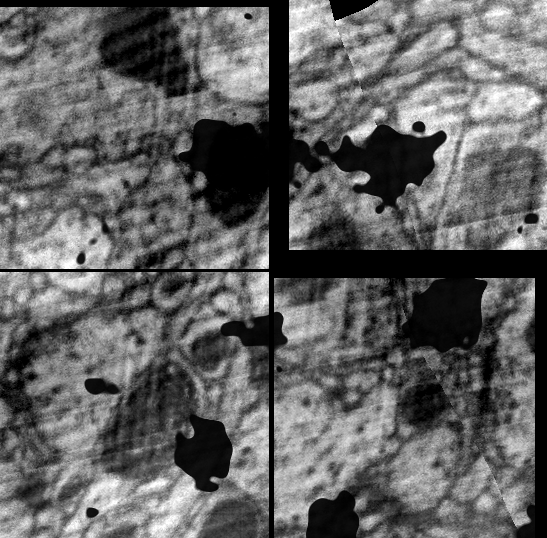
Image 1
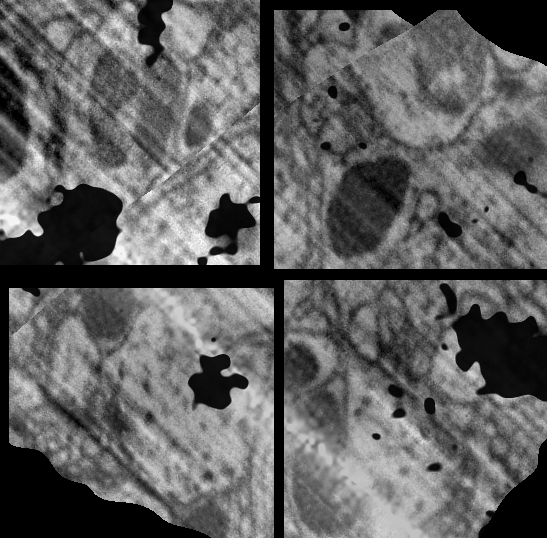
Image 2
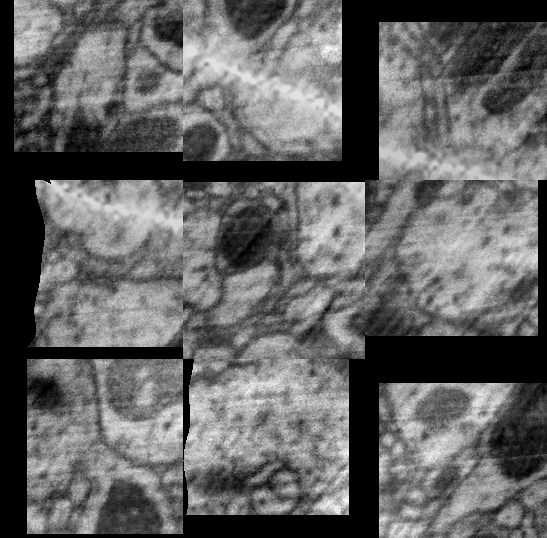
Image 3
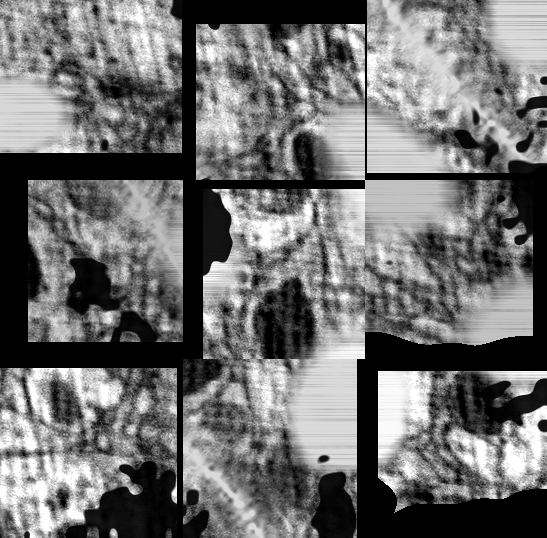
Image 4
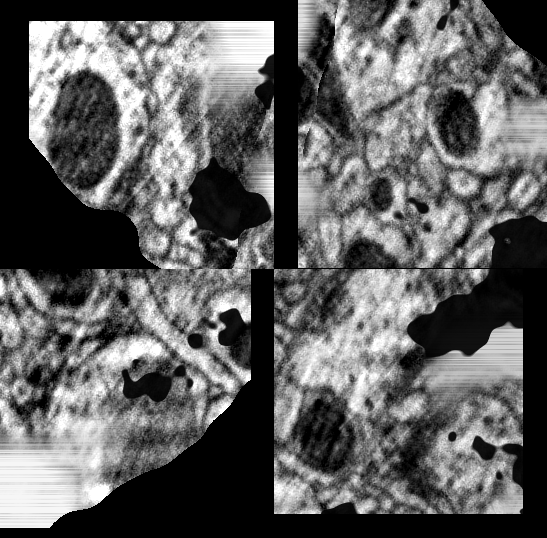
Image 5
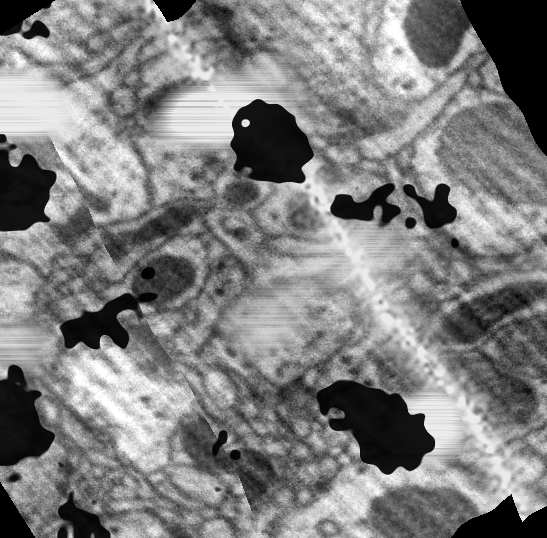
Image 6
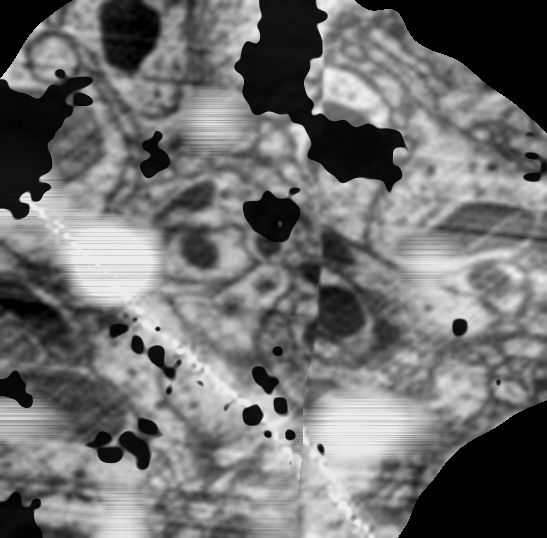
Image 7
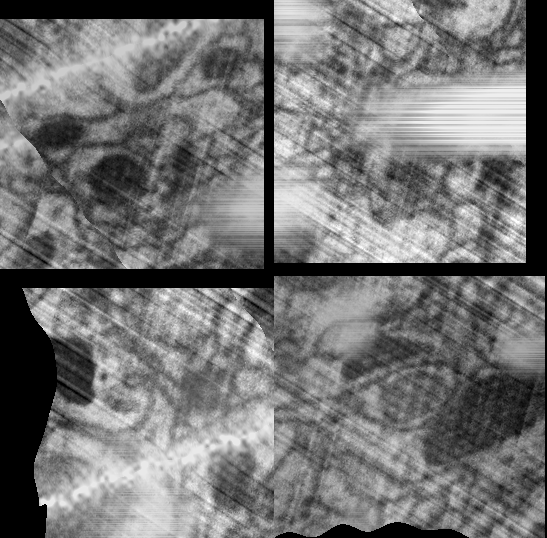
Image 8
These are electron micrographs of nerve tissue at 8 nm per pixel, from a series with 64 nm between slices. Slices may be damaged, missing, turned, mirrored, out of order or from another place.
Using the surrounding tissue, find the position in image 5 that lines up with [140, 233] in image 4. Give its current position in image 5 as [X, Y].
[203, 41]

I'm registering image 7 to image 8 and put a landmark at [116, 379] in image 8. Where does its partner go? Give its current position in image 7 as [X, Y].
[161, 74]

